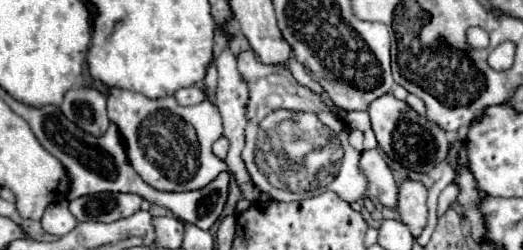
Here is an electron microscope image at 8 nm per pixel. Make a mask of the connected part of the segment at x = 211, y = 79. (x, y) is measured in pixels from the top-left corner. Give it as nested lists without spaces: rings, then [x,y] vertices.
[[[211,59],[211,63],[207,65],[207,75],[203,79],[205,83],[205,95],[209,101],[215,99],[215,89],[217,89],[217,67],[215,67],[215,59]]]

